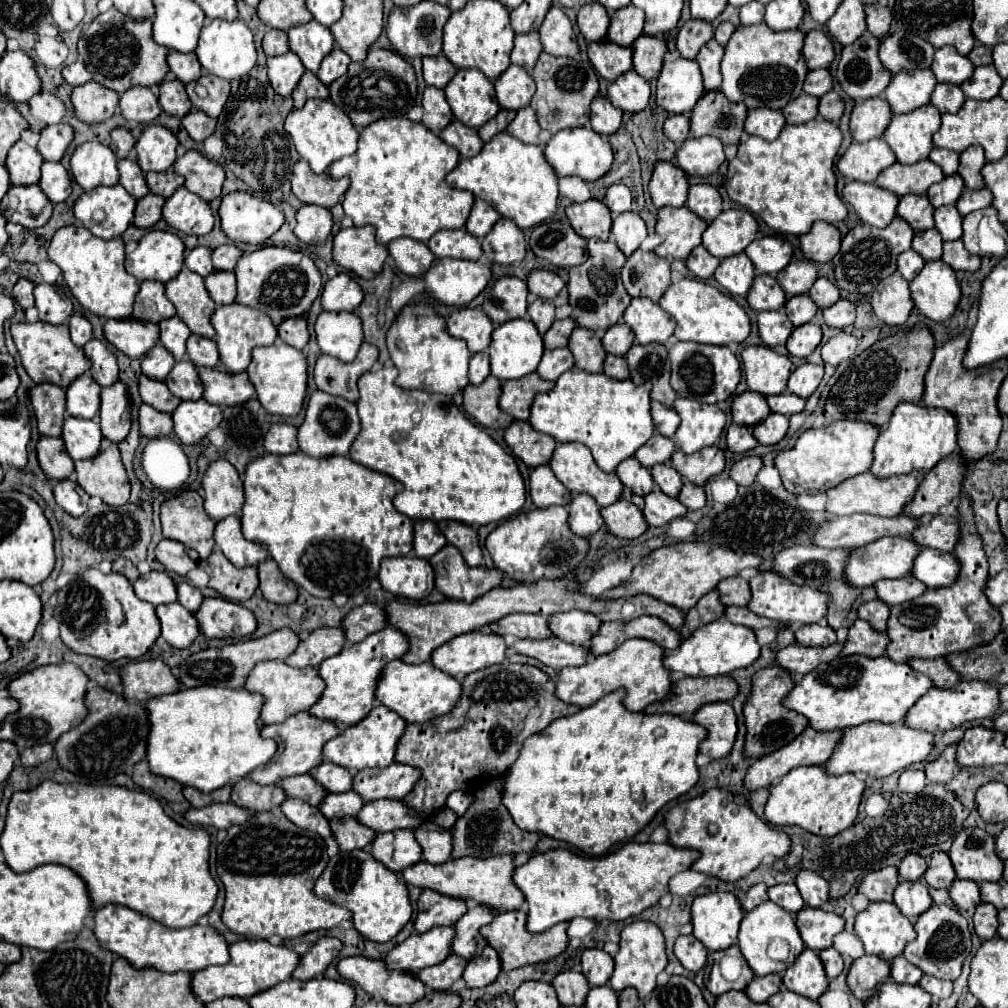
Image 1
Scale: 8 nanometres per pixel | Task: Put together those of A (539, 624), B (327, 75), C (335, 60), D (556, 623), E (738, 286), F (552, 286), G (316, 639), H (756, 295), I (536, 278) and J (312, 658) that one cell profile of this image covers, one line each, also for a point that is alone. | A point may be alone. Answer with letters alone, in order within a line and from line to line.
A
B C
D
E
F I
G J
H

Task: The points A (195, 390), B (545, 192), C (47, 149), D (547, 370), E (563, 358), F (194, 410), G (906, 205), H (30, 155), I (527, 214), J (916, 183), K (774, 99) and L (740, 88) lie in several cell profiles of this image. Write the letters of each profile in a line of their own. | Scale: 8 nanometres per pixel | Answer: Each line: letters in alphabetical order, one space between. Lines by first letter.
A
B I
C
D E
F
G
H
J
K L

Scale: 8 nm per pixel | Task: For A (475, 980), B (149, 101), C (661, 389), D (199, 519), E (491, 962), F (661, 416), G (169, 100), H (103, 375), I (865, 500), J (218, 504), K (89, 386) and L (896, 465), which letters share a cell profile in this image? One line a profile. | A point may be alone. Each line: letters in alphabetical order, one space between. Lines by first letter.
A E
B
C
D
F
G
H
I
J
K
L

